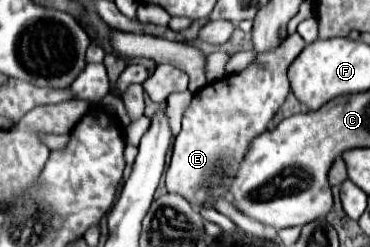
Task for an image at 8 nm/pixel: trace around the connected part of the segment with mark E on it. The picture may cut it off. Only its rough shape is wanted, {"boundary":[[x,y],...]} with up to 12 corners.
{"boundary":[[295,32],[193,96],[167,192],[211,206],[289,94]]}

